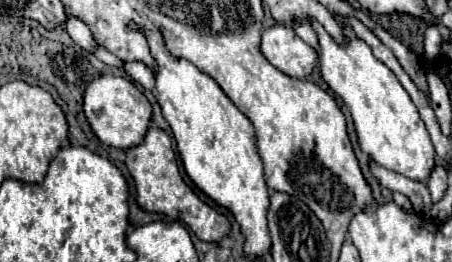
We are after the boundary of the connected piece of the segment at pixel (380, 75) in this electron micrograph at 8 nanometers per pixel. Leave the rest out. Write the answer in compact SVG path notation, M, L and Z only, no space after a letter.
M336 16L336 22L342 26L346 44L334 42L324 26L310 18L320 44L322 78L350 108L360 148L370 154L376 164L404 174L412 180L424 182L434 166L434 146L414 102L410 100L404 86L398 82L396 74L372 54L372 48L354 34L344 18Z

